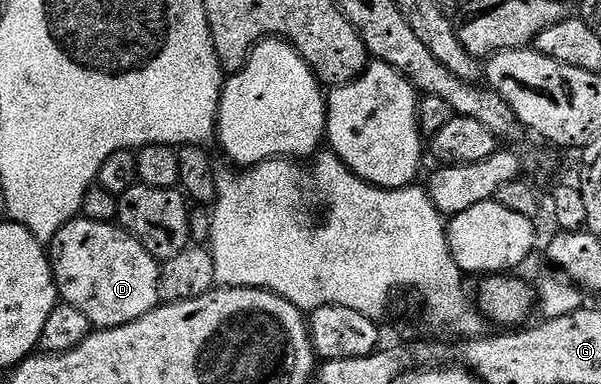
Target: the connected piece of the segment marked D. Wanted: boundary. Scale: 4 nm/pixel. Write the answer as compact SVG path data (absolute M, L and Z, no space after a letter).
M76 216L66 222L53 239L53 269L62 301L85 312L92 327L101 330L112 330L114 326L124 326L143 318L161 302L160 263L118 224L98 222L86 216Z

